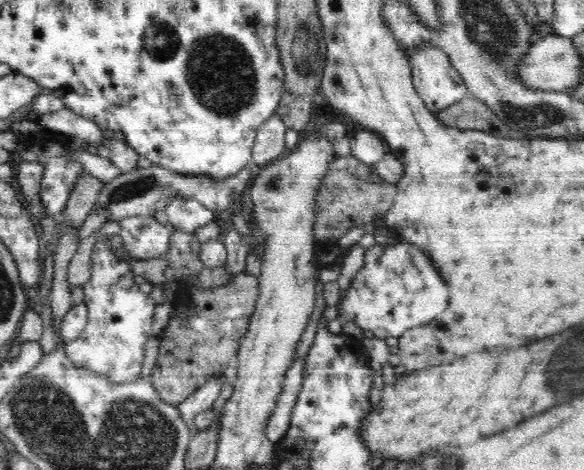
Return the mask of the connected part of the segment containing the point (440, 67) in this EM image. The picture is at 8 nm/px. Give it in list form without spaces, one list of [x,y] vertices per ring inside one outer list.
[[[412,47],[407,57],[412,70],[413,85],[430,112],[435,114],[470,95],[463,79],[452,67],[451,60],[442,47]]]

